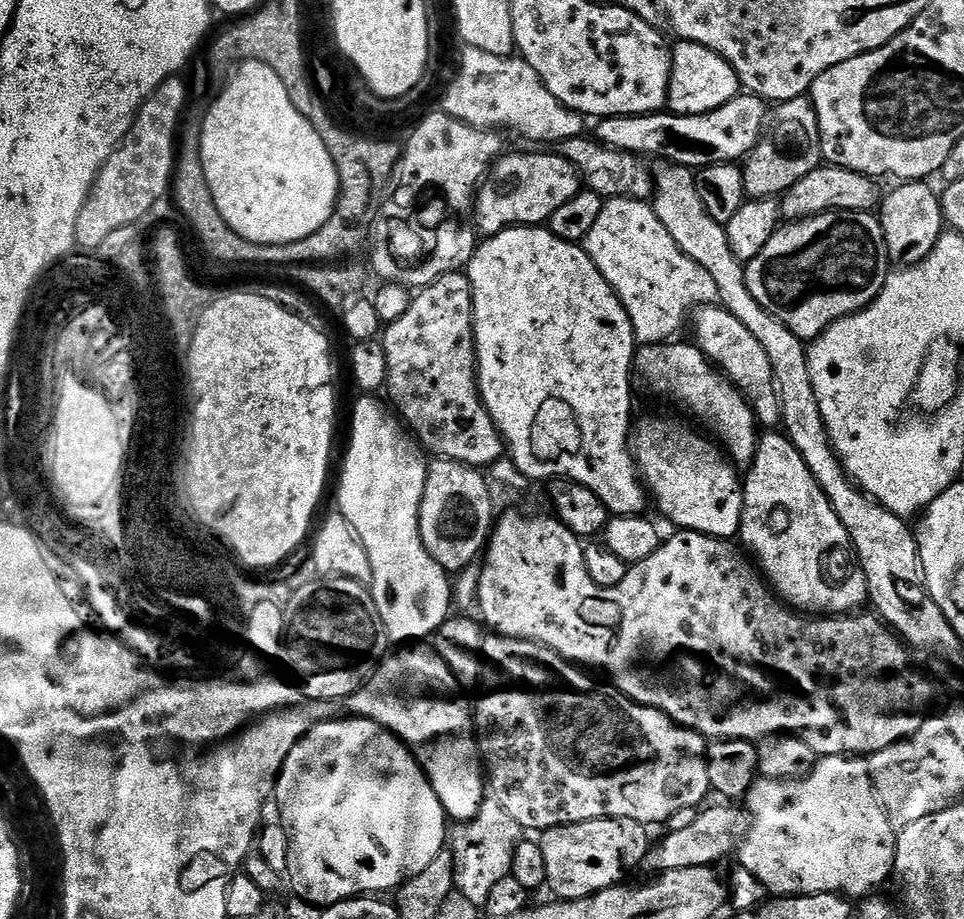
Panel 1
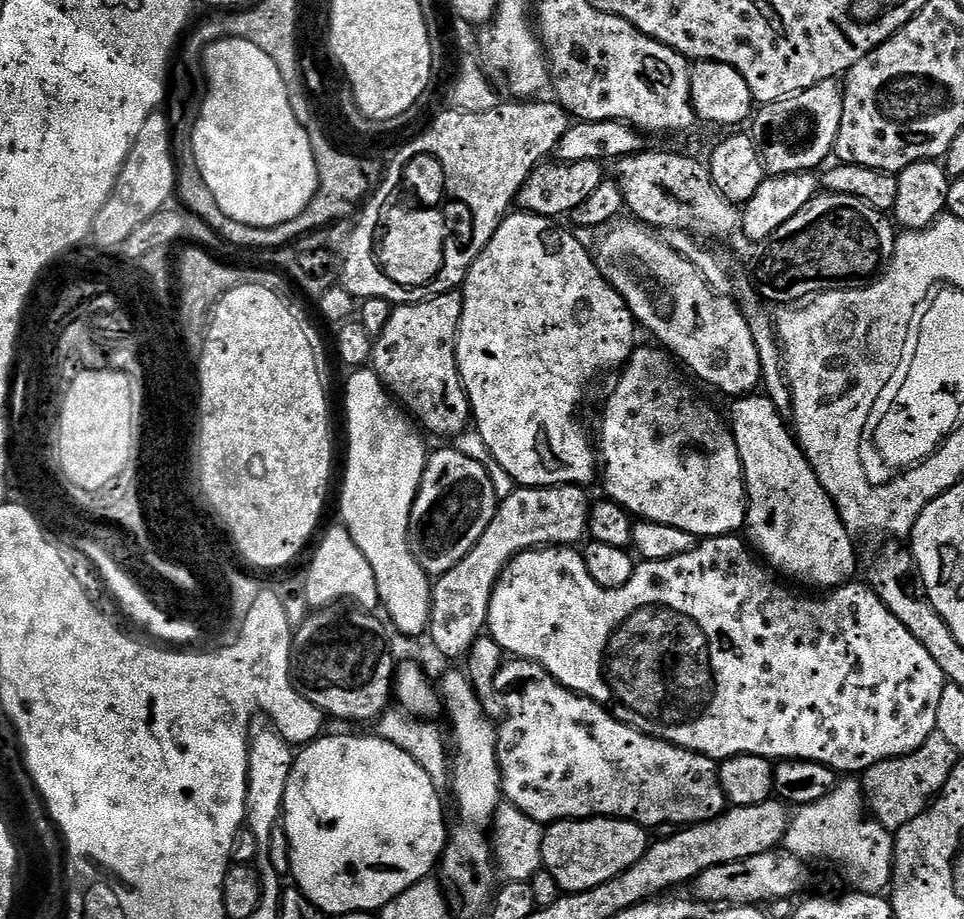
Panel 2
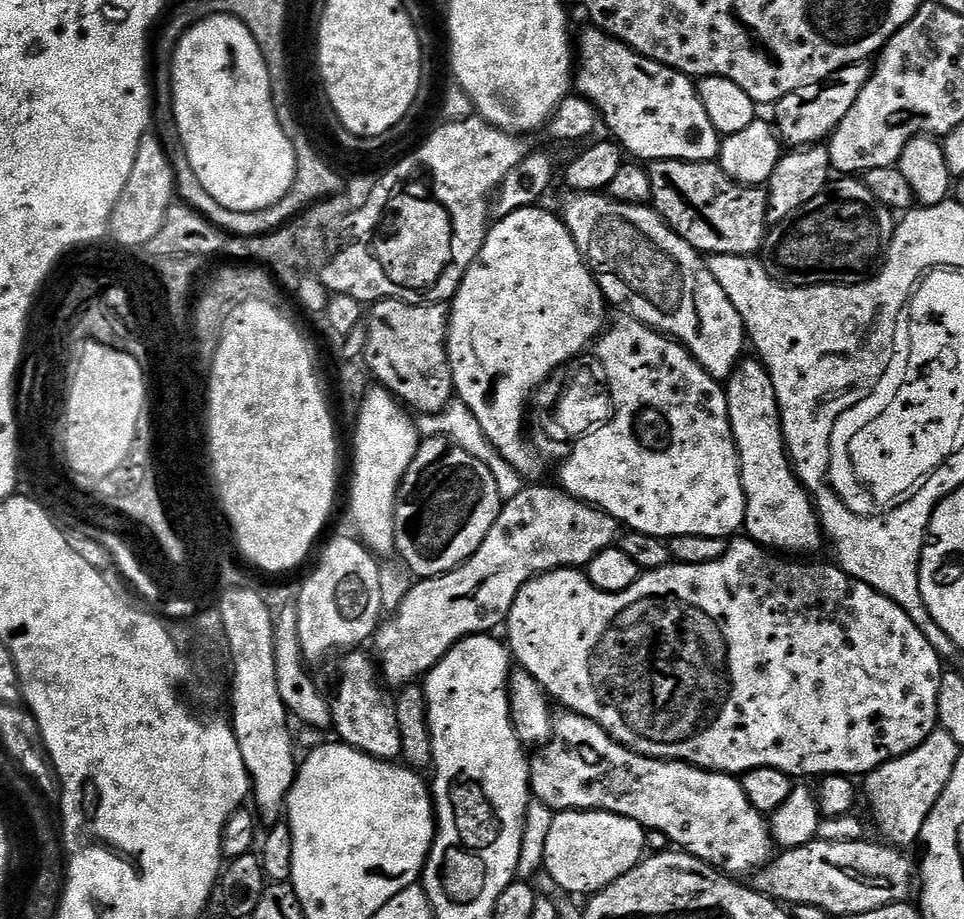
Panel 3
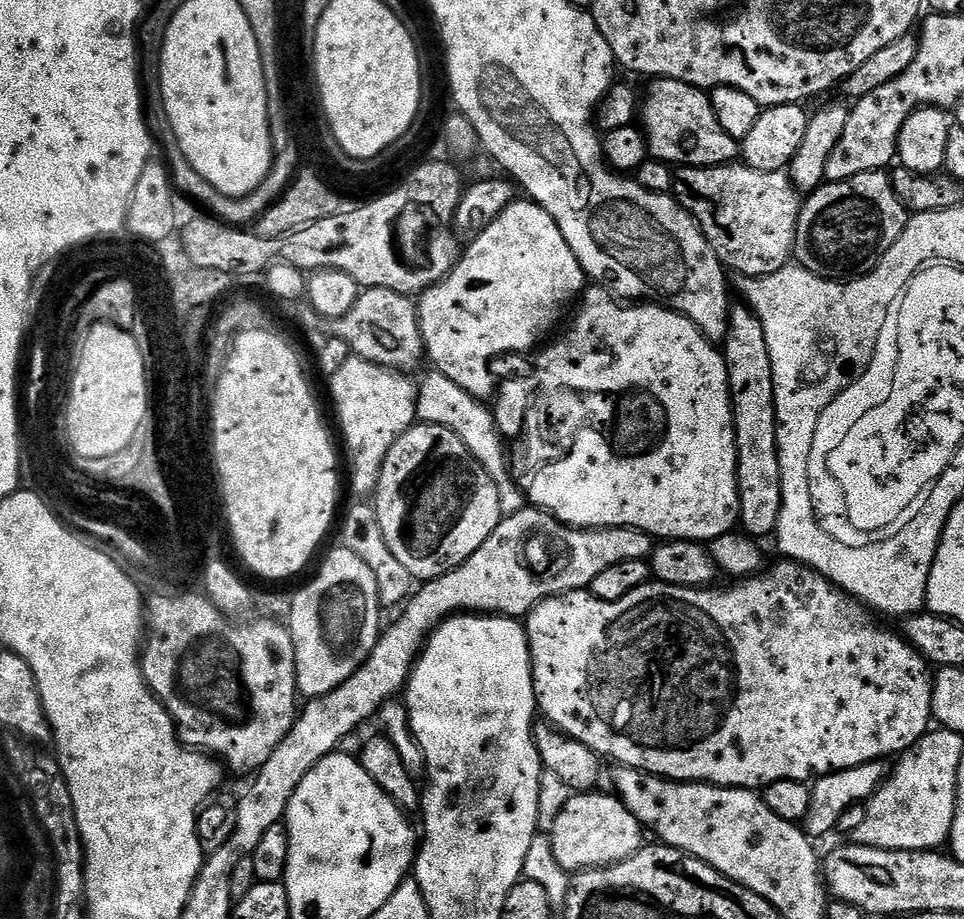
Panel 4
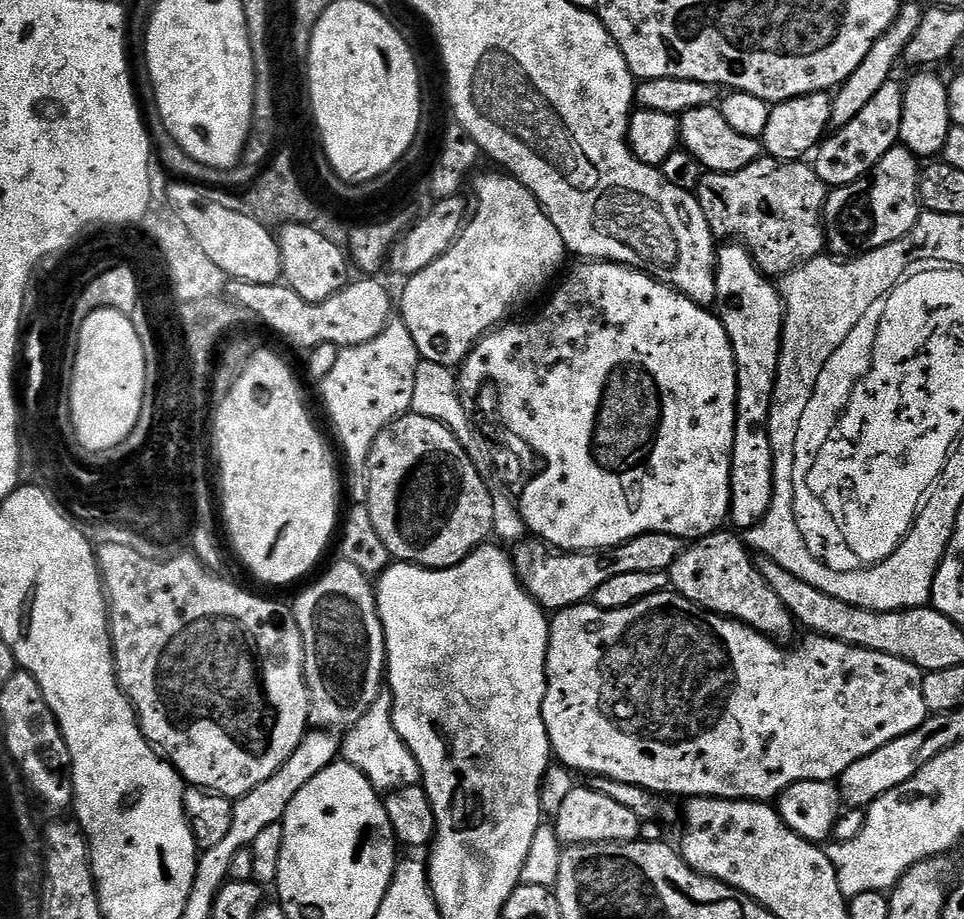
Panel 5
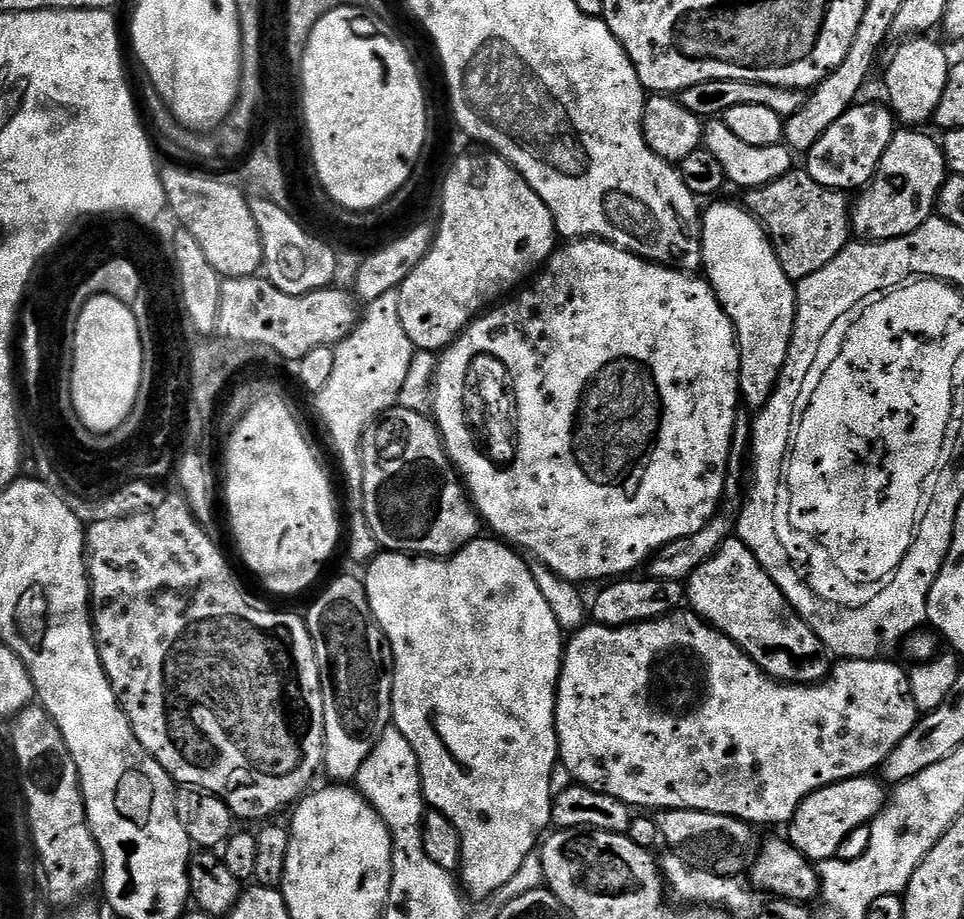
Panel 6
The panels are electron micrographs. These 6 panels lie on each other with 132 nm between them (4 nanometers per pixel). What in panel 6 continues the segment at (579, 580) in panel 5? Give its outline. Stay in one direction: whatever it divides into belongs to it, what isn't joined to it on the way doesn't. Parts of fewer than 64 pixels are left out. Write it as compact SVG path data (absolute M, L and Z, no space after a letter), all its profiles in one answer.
M740 410L736 414L736 429L732 435L732 453L728 459L728 477L724 483L724 499L722 501L722 510L717 511L712 520L706 525L702 526L702 530L698 530L698 534L690 534L686 538L678 538L674 542L670 542L666 547L660 549L650 561L651 579L653 580L669 580L670 582L684 582L687 581L690 574L694 574L694 570L698 570L698 566L702 566L702 562L709 560L712 555L719 550L722 542L726 542L733 535L738 519L738 513L742 507L742 492L740 496L740 479L745 479L746 476L746 457L750 452L750 441L752 438L752 421L753 417L747 411Z

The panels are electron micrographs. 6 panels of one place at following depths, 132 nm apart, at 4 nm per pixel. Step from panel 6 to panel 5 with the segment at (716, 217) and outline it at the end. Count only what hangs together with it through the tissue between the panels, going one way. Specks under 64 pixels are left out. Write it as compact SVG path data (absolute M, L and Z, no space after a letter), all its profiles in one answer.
M739 242L725 243L716 253L716 303L714 308L720 317L726 334L730 338L730 346L734 350L734 362L736 363L736 433L734 434L734 450L732 451L732 507L730 509L730 520L731 523L737 524L737 526L735 525L737 529L747 530L753 528L768 513L772 505L772 443L768 437L768 431L770 430L772 399L776 389L776 371L780 365L780 340L784 336L784 301L780 295L779 287L760 271L760 267L752 260L752 255L748 253L747 248Z

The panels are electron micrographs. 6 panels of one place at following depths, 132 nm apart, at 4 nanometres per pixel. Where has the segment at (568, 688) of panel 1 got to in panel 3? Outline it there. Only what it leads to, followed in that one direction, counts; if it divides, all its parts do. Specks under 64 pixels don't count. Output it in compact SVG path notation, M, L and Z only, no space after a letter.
M564 710L553 719L553 737L555 743L560 743L560 748L552 748L553 746L541 747L535 753L537 756L533 755L531 757L528 766L528 786L531 795L551 810L556 812L613 812L619 816L625 816L634 822L638 822L646 830L652 831L653 828L654 831L661 832L666 839L673 840L676 843L673 845L677 849L689 852L691 856L697 856L699 860L705 860L713 868L718 868L725 874L740 874L736 872L748 871L751 873L753 870L763 869L773 859L774 841L769 821L766 819L765 813L754 810L754 806L750 806L750 802L746 798L746 792L742 790L737 777L730 776L727 772L707 772L704 768L695 768L693 764L683 764L680 760L656 760L653 756L643 756L637 752L631 752L629 748L618 743L609 732L602 730L602 726L598 726L590 718L579 716L577 712Z

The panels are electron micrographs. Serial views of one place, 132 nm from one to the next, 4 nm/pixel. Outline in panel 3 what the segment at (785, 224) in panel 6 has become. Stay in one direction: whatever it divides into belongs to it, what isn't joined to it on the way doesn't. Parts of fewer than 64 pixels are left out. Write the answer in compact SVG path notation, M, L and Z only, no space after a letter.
M654 160L647 165L652 180L651 207L675 230L683 240L701 254L734 254L756 256L763 249L770 231L768 194L763 187L739 184L731 180L719 163L686 162L685 160Z

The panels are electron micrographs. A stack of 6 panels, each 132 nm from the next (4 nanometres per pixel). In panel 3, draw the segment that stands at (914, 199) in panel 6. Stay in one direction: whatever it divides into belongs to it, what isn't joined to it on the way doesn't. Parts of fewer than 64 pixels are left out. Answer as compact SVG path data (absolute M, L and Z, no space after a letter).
M840 178L837 184L836 181L829 183L818 198L806 202L806 206L769 231L762 259L775 279L793 288L809 288L815 284L862 284L880 271L896 226L893 213L874 198L863 179Z

